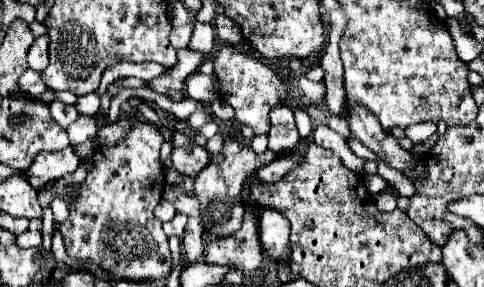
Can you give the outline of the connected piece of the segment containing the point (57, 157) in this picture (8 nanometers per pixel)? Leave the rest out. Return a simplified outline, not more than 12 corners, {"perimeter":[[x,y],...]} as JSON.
{"perimeter":[[72,146],[40,152],[24,176],[34,190],[78,168]]}

